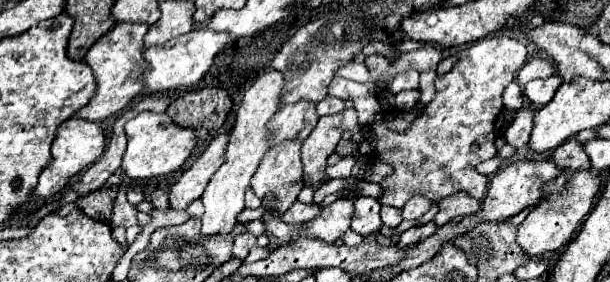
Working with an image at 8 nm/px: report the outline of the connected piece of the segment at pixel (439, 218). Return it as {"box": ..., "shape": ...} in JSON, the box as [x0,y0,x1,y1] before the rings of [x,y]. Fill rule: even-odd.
{"box":[434,191,482,227],"shape":[[[460,191],[460,193],[450,195],[448,199],[438,201],[438,207],[440,207],[440,211],[438,211],[434,223],[438,227],[442,227],[442,225],[446,225],[448,221],[452,221],[458,215],[472,215],[472,213],[480,211],[482,203],[478,199],[474,199],[474,197],[470,197],[468,193]]]}

